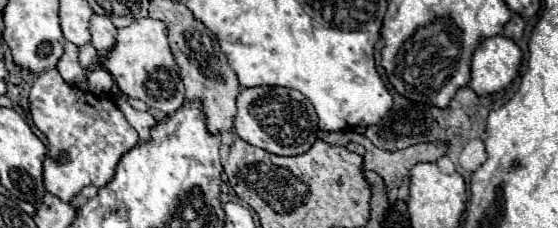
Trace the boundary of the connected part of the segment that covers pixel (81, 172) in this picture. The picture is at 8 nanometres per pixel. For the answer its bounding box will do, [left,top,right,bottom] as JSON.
[30,69,140,203]

